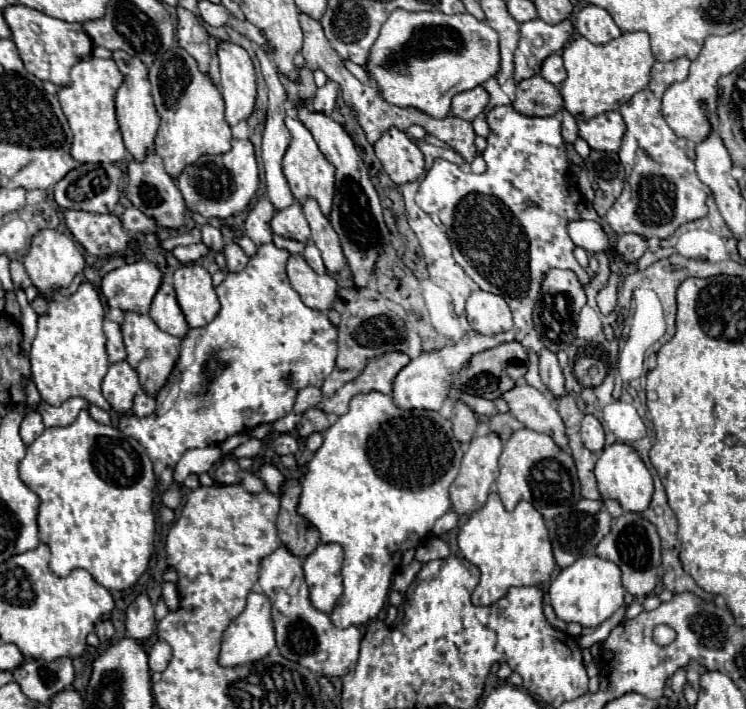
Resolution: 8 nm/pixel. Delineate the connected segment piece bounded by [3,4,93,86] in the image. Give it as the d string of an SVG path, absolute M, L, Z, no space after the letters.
M23 4L7 6L3 10L3 16L5 16L5 20L11 28L11 34L13 34L11 40L15 42L27 72L37 76L39 80L51 80L57 86L65 86L65 84L69 84L71 66L77 60L91 54L93 42L85 34L85 30L81 28L81 24L69 24L69 22L63 22L63 20L51 18L51 16L47 16L39 10L27 8Z

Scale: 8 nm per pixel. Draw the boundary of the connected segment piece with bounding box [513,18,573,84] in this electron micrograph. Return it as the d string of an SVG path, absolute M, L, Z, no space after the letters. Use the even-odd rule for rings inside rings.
M541 18L521 24L521 40L515 50L515 74L513 82L519 84L525 78L539 74L541 64L553 52L563 50L563 46L573 36L571 20L559 24L547 24Z

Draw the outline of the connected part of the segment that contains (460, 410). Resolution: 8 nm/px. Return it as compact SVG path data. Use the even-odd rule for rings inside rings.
M463 400L455 402L451 422L453 422L453 434L455 434L455 438L459 442L469 442L475 436L477 416L475 416L475 412Z

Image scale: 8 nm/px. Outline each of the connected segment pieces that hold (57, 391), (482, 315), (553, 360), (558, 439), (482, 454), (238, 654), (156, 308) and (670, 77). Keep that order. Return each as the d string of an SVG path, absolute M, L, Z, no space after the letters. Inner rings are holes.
M83 282L79 290L65 302L49 298L47 306L49 310L39 316L37 334L29 356L31 378L41 398L47 404L59 406L61 402L79 396L103 410L109 410L111 406L101 394L101 380L109 370L105 354L105 334L103 334L105 308L101 296L91 286L91 282Z
M475 290L467 298L467 320L475 332L485 336L505 332L513 326L507 302L501 296L485 290Z
M541 346L541 352L539 352L539 374L541 374L543 382L547 384L547 388L555 396L563 396L565 394L565 388L563 388L563 372L559 368L557 356L551 354L551 350L547 350L545 346Z
M515 384L501 398L507 402L509 412L521 424L525 424L535 432L549 434L555 440L555 444L559 444L561 448L567 448L563 420L557 414L555 402L549 396L541 394L537 388L529 384Z
M489 432L485 436L475 436L469 442L467 452L465 452L463 462L461 462L461 470L459 470L455 482L451 484L451 490L449 490L455 512L459 512L459 514L471 514L471 512L475 512L475 510L479 510L479 508L485 506L487 494L491 490L491 484L499 476L499 466L497 466L499 454L501 454L501 438L499 438L497 432Z
M251 592L247 596L245 610L227 626L221 638L221 666L241 666L247 662L255 662L265 658L275 648L275 632L273 632L273 618L271 618L271 600L263 592Z
M163 282L161 288L157 290L153 304L151 304L151 310L149 310L149 316L153 318L153 322L163 332L167 332L171 336L185 338L187 332L189 332L187 320L185 320L181 308L177 304L177 298L175 298L175 290L167 282Z
M677 58L671 62L655 62L651 68L651 82L645 90L637 92L629 102L625 102L619 112L625 120L625 134L623 134L623 142L621 142L621 150L619 150L619 160L623 162L623 156L637 156L633 168L629 168L627 174L627 186L623 190L623 196L613 204L613 208L607 212L605 222L613 228L613 232L617 232L617 236L623 234L639 234L645 240L657 236L659 240L669 238L681 224L687 224L691 220L703 218L707 214L707 196L711 194L711 188L703 182L699 182L697 174L695 174L695 144L683 138L677 138L673 134L673 130L667 126L665 118L661 116L661 98L663 98L663 90L667 86L671 86L673 82L685 80L687 72L689 72L689 58Z

